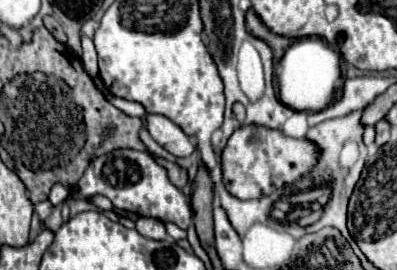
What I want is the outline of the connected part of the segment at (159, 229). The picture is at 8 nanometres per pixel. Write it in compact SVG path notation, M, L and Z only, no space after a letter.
M138 218L136 220L136 230L142 236L152 238L152 240L164 240L168 236L164 224L160 220L156 220L156 218Z

